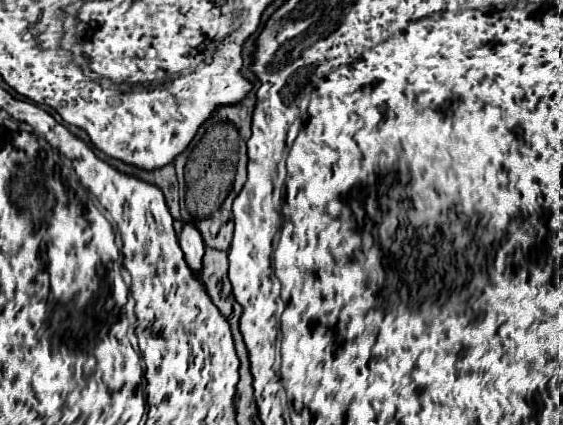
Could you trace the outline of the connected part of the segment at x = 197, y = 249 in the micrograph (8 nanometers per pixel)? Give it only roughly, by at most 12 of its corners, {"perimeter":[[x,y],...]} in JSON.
{"perimeter":[[187,223],[179,235],[185,263],[201,275],[205,253],[201,233]]}

